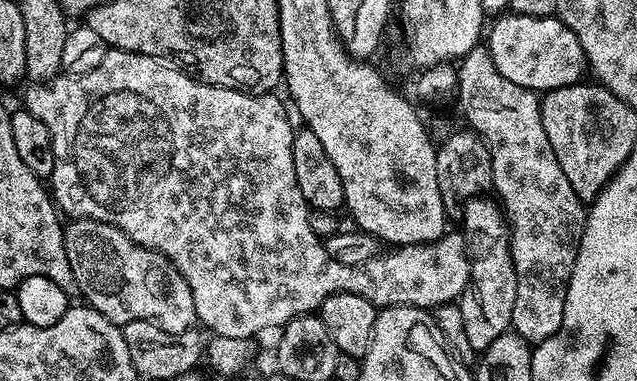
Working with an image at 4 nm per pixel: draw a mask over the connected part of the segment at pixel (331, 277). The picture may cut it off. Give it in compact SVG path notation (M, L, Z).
M109 50L101 66L85 74L76 76L60 74L51 80L31 82L28 85L23 92L22 107L29 114L33 114L33 118L41 118L41 122L49 126L49 134L53 138L55 169L49 181L49 191L58 211L63 214L68 212L68 217L71 218L100 220L106 224L115 224L141 246L152 248L155 252L168 256L185 278L185 282L189 282L189 290L193 290L195 319L200 325L204 324L202 327L208 333L225 338L251 340L266 328L279 330L294 316L314 313L323 305L325 298L342 292L364 296L368 302L375 305L376 309L413 306L436 310L444 304L458 301L471 283L471 253L465 243L464 233L459 230L444 232L443 236L432 244L405 244L394 250L387 250L384 256L376 254L368 258L363 265L346 265L333 260L327 253L324 241L317 234L313 234L309 226L309 214L312 209L301 194L301 186L297 186L297 170L293 170L291 147L295 132L293 127L291 128L290 118L287 117L286 106L275 97L275 94L256 94L241 92L237 88L222 88L216 84L206 83L188 74L182 67L172 66L154 56L118 50Z

